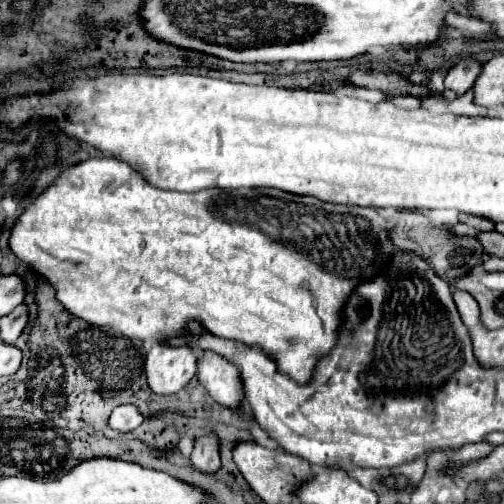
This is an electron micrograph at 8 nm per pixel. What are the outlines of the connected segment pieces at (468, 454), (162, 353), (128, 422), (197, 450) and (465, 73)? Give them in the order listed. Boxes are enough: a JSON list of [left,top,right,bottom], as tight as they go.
[[450,441,494,463],[144,343,196,393],[110,405,144,433],[190,433,220,473],[444,59,482,97]]

